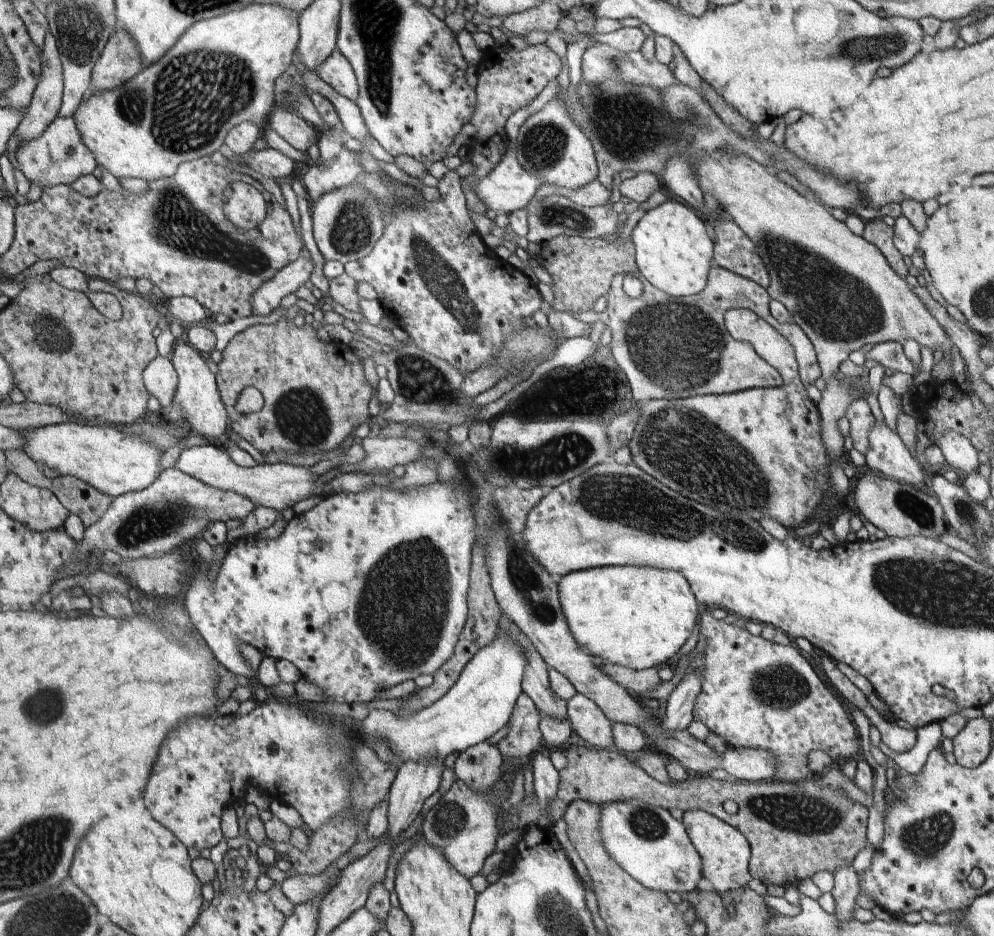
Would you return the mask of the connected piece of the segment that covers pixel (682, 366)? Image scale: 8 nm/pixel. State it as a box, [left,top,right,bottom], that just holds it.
[606,265,821,401]

